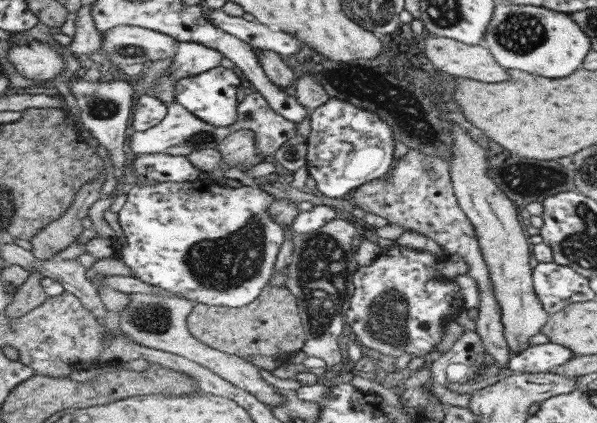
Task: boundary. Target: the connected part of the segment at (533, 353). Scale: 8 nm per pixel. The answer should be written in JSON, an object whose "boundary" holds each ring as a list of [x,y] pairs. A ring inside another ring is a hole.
{"boundary":[[[546,342],[531,345],[527,349],[510,356],[506,365],[512,373],[543,373],[561,363],[567,363],[574,353],[559,344]]]}

